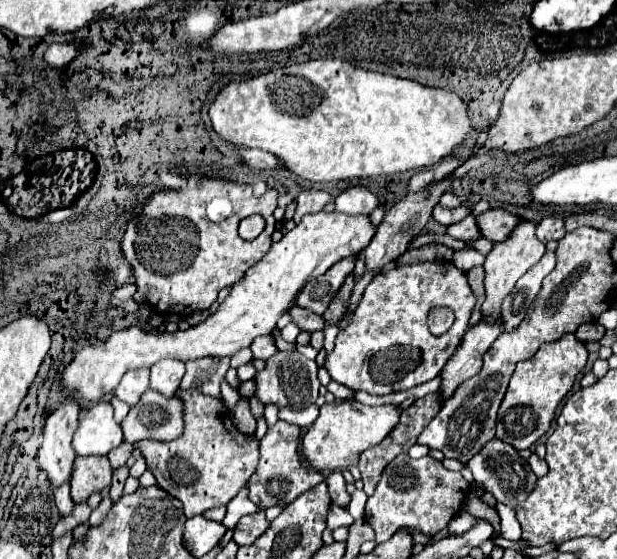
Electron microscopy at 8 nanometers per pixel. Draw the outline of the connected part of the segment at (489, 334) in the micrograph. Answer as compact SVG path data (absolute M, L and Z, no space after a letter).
M479 320L479 324L471 326L459 346L455 348L453 356L447 360L447 364L441 370L441 386L439 386L439 400L445 402L453 396L457 386L479 374L483 366L483 354L491 344L497 340L497 336L503 332L503 322L487 322Z

